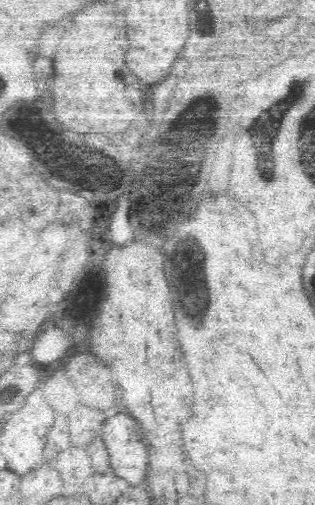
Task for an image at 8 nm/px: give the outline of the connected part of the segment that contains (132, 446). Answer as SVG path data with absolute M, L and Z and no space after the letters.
M117 407L109 413L100 435L109 455L110 473L131 487L143 487L149 453L135 419Z

